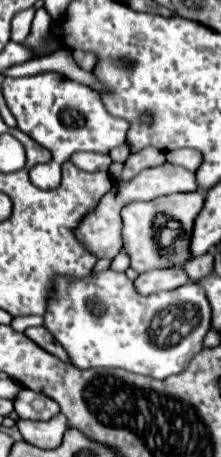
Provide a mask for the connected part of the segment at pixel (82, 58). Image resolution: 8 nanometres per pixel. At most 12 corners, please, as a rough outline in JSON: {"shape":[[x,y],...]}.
{"shape":[[74,50],[76,64],[82,70],[92,72],[98,64],[98,56],[84,52]]}

